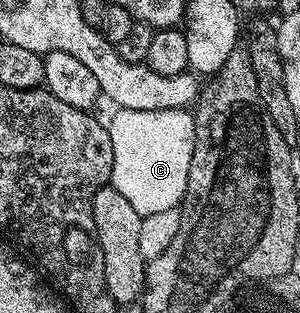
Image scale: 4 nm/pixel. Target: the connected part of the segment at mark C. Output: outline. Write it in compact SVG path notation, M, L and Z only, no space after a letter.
M117 109L107 119L113 150L111 185L131 201L142 217L180 208L185 198L191 153L195 153L195 121L185 109Z

